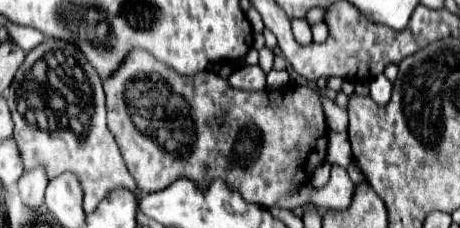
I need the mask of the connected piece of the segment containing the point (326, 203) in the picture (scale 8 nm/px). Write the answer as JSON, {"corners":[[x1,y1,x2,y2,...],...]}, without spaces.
{"corners":[[331,165,331,179,325,187,313,189,311,185,305,185,295,195,281,199,277,205,291,211,295,207,301,207,305,201,313,201,321,209,345,209,351,203,353,187,355,185,349,179,347,169,341,165]]}

